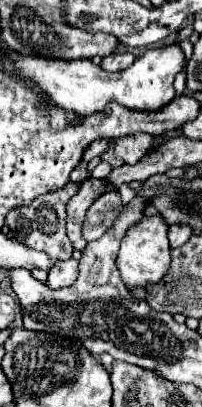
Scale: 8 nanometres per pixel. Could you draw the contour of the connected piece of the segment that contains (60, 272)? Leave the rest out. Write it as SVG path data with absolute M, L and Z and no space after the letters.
M68 259L62 263L56 263L50 271L48 271L48 281L46 285L50 289L62 289L62 287L70 287L78 277L78 261L76 259Z

